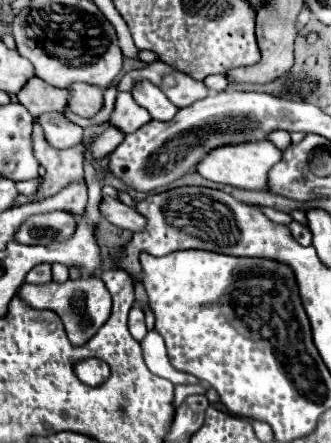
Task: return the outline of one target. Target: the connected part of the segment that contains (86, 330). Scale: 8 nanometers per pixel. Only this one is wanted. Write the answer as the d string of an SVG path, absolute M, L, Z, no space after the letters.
M82 277L82 279L68 279L64 285L60 283L48 283L48 285L30 285L24 283L18 291L18 297L28 303L32 309L50 309L60 315L64 321L68 339L72 345L84 345L98 329L108 321L110 311L112 311L112 297L110 291L106 289L104 281L100 277Z

